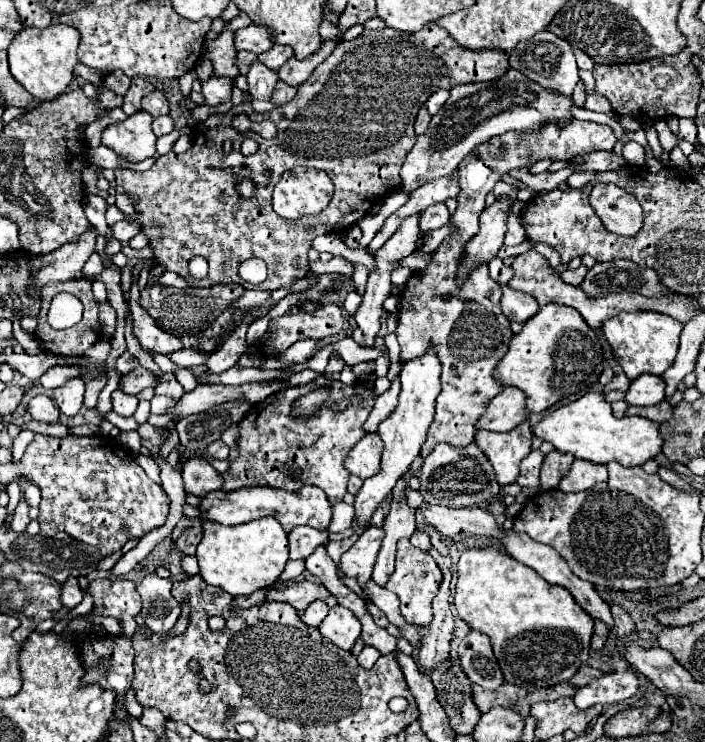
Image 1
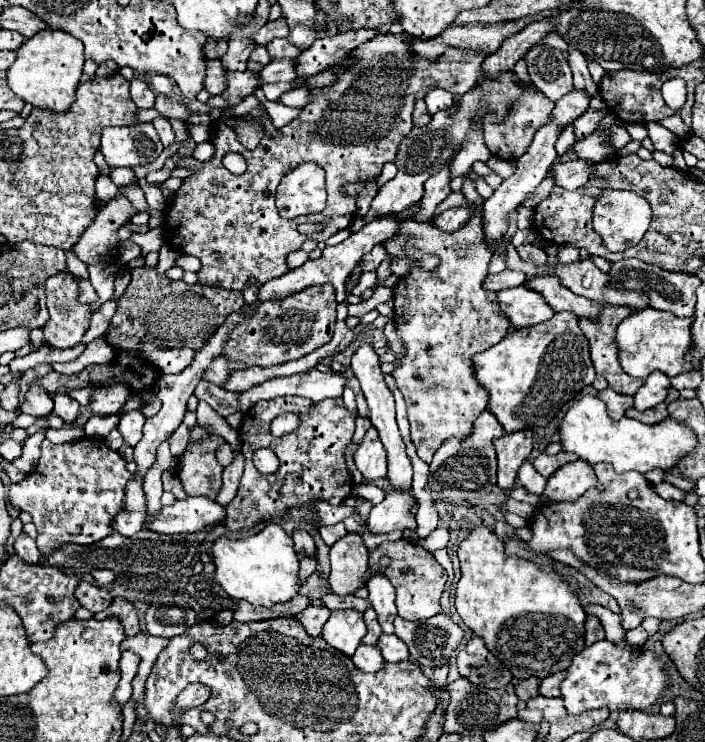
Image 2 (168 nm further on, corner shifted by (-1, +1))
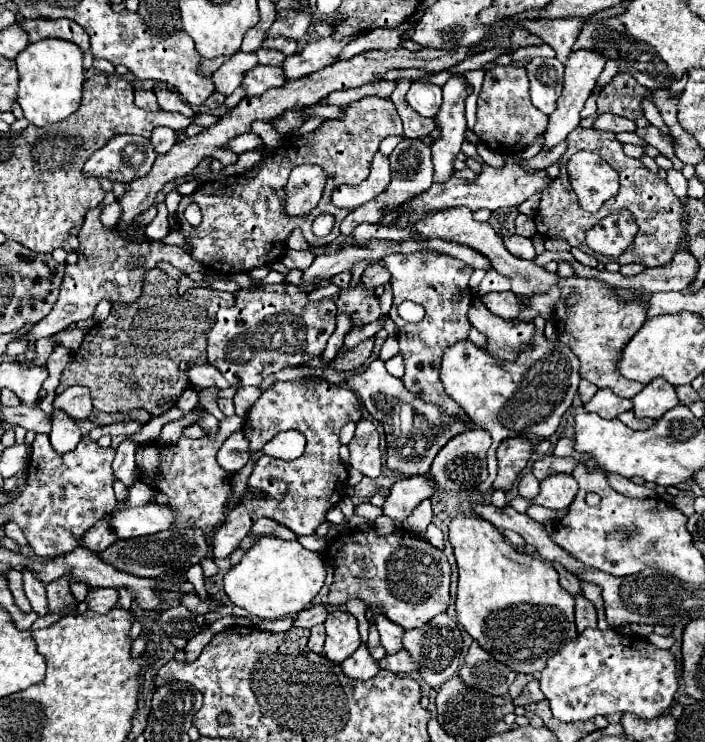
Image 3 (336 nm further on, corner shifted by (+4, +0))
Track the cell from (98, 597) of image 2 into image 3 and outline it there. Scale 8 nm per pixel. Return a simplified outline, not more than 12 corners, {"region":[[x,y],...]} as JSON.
{"region":[[92,587],[86,605],[108,613],[118,601],[118,589]]}

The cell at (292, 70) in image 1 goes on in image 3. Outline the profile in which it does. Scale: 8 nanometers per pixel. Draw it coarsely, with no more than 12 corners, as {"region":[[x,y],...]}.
{"region":[[410,21],[400,27],[380,27],[366,31],[352,39],[340,59],[370,49],[396,49],[400,47],[402,31]]}

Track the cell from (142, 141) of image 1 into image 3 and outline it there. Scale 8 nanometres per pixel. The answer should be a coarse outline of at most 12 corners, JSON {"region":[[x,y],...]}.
{"region":[[114,135],[84,173],[128,183],[146,175],[150,139]]}

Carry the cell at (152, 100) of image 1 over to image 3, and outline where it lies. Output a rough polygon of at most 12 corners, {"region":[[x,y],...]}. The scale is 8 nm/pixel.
{"region":[[156,91],[160,109],[186,117],[196,115],[176,91]]}

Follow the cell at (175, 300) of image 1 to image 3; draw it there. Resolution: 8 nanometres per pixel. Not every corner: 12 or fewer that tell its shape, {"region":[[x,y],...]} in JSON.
{"region":[[146,271],[86,333],[56,393],[164,413],[234,293]]}

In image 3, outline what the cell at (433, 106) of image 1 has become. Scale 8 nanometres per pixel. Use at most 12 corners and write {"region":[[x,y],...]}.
{"region":[[416,81],[406,101],[420,115],[436,117],[438,85]]}

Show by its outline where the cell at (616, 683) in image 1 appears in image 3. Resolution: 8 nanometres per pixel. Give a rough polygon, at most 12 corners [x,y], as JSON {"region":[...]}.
{"region":[[586,629],[540,689],[566,723],[654,719],[674,703],[670,651]]}

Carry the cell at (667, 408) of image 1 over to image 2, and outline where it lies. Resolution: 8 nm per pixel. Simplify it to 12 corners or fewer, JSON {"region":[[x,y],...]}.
{"region":[[667,404],[639,412],[629,408],[625,416],[635,418],[643,424],[663,422],[667,414]]}

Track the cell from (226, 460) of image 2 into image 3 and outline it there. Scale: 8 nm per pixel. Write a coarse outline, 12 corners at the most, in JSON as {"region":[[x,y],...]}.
{"region":[[236,431],[222,443],[216,459],[236,473],[248,463],[248,441]]}

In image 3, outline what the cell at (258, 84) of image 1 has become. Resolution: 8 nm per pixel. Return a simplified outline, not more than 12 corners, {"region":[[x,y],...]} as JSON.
{"region":[[312,41],[286,57],[286,79],[300,79],[334,63],[346,41]]}

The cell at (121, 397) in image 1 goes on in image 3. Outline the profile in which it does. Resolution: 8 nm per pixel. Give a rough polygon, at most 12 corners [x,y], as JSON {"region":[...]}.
{"region":[[124,439],[114,457],[114,473],[126,487],[136,467],[136,447]]}

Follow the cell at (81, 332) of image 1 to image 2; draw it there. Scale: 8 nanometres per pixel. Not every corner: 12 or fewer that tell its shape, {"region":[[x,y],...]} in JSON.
{"region":[[71,272],[47,282],[45,342],[71,348],[89,328]]}

